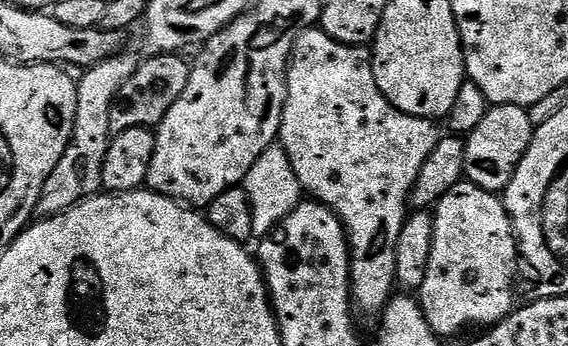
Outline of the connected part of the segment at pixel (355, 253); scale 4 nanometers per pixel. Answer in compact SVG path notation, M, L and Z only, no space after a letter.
M320 28L306 30L296 40L294 50L290 53L290 66L286 69L286 103L282 113L282 123L278 129L278 138L280 145L288 152L288 160L292 160L292 168L300 180L303 191L313 201L323 202L342 221L342 226L346 230L346 239L350 242L350 297L353 309L359 315L381 315L386 309L386 303L395 293L396 252L394 249L400 240L402 226L406 223L408 217L410 194L414 191L414 185L420 176L420 168L424 168L424 160L428 160L428 156L432 156L440 137L440 131L434 126L437 125L431 119L408 116L404 112L400 112L382 95L376 84L374 60L367 47L340 44L336 40L332 40L332 36L328 36Z

